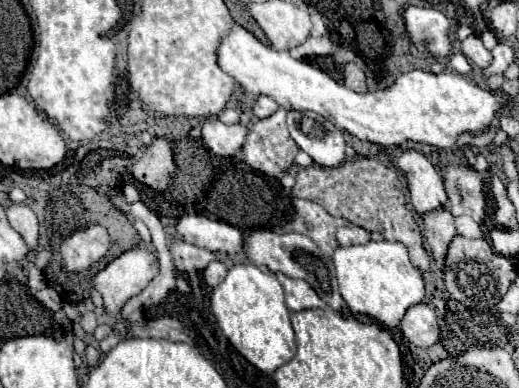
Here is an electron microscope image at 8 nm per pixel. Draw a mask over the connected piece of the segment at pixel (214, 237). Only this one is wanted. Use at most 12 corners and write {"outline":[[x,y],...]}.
{"outline":[[202,214],[182,216],[178,234],[210,252],[244,250],[240,228]]}

